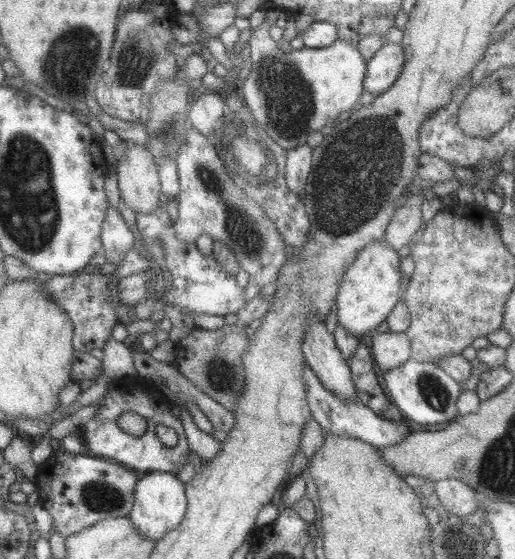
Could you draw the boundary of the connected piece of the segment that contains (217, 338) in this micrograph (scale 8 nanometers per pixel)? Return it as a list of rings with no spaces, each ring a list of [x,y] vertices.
[[[224,324],[210,331],[195,327],[186,337],[174,343],[175,359],[172,364],[187,381],[232,411],[237,404],[235,401],[243,392],[244,369],[241,355],[247,343],[248,338],[242,325]]]

